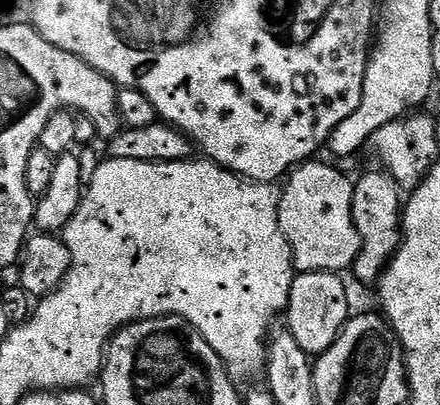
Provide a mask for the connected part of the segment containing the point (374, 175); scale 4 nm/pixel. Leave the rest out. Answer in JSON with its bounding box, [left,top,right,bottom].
[351,167,403,286]

